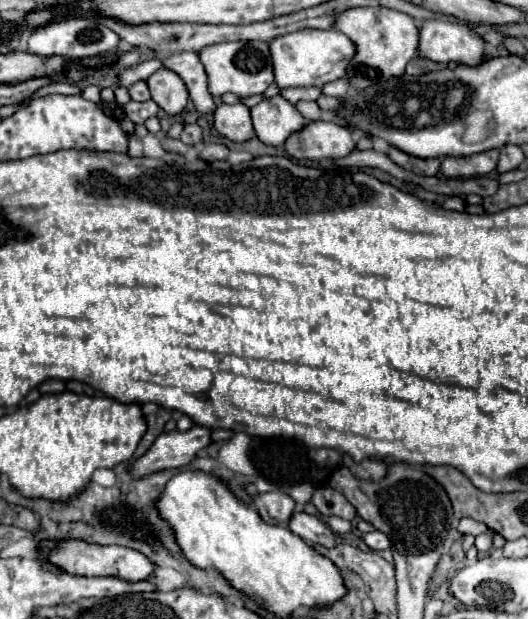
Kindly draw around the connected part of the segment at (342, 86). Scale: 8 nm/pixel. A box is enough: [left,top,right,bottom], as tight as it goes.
[322,79,350,97]

